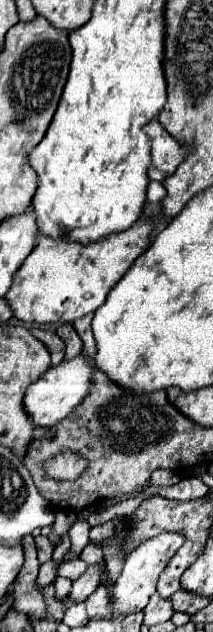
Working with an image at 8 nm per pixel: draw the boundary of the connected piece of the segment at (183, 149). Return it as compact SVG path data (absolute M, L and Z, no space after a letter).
M156 119L144 127L144 133L152 139L152 165L148 177L152 181L164 181L178 169L180 161L192 153L192 143L176 141Z

